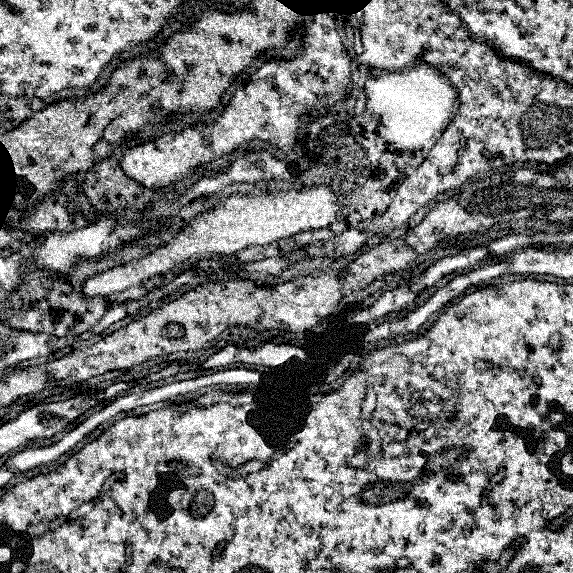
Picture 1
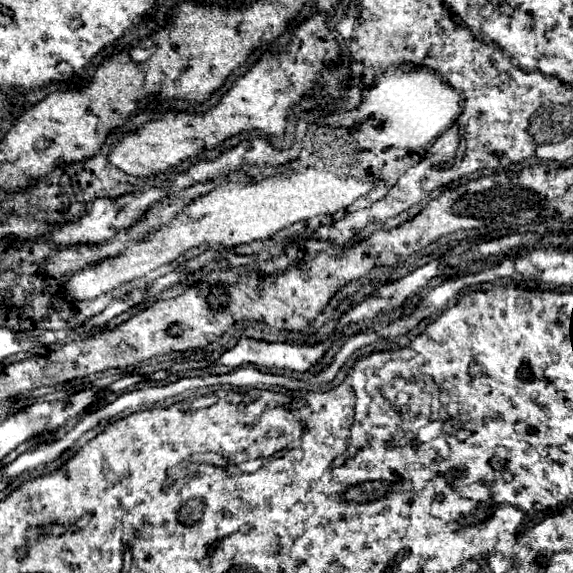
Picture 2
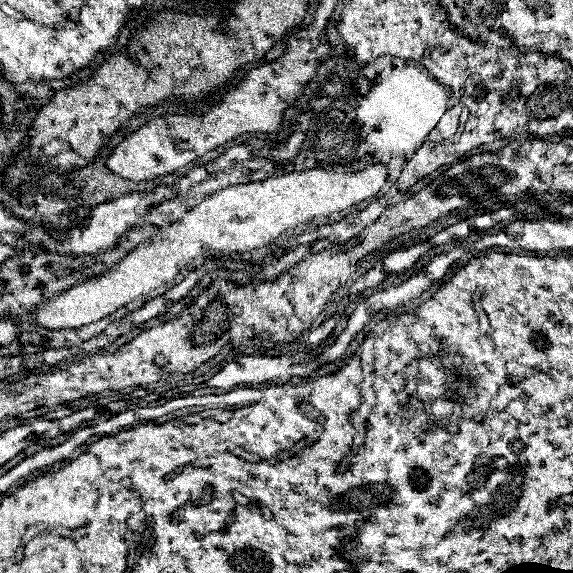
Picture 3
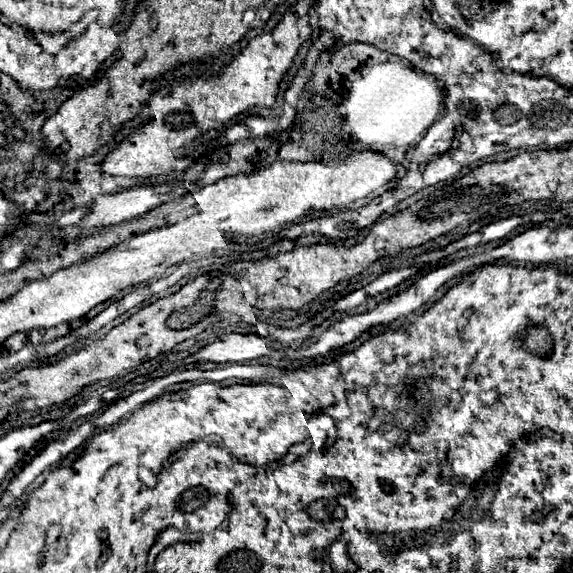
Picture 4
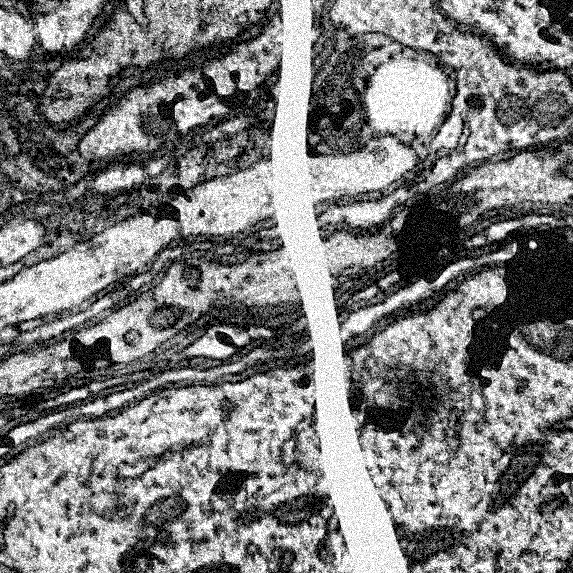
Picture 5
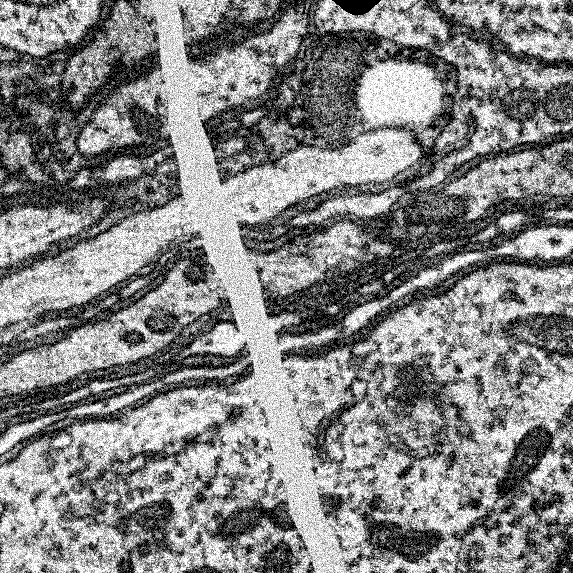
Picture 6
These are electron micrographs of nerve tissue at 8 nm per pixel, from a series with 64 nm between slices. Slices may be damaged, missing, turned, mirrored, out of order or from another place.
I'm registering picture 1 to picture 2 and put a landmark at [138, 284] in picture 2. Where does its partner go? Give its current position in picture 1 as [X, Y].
[134, 289]

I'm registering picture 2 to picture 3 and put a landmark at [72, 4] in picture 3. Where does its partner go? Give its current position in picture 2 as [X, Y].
[68, 0]

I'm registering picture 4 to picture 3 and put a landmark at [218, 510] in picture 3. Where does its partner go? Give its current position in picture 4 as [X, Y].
[219, 513]

